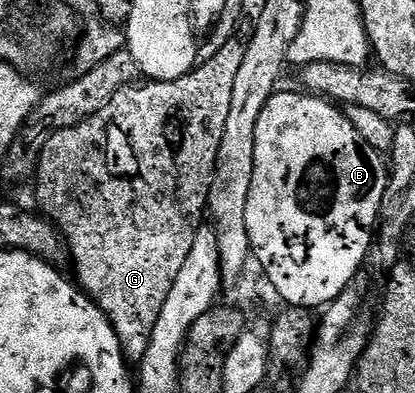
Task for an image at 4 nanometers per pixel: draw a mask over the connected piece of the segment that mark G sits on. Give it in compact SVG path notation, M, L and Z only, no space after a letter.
M239 37L230 39L214 57L201 61L190 73L173 82L148 80L143 83L145 86L133 84L122 88L122 92L118 92L118 96L114 96L114 100L110 100L110 104L106 104L106 108L102 108L94 116L90 116L90 120L86 120L74 128L66 128L57 134L49 134L48 143L40 151L40 160L36 163L34 171L36 202L41 206L39 209L46 215L48 221L60 231L63 241L66 243L67 253L68 250L72 253L72 262L76 265L74 278L79 289L83 290L99 306L100 311L108 317L118 336L120 346L129 359L141 360L146 355L159 313L162 312L163 304L170 295L178 272L181 271L186 258L190 255L195 234L199 232L200 226L205 221L208 193L216 171L218 152L222 148L222 132L226 132L226 116L230 116L230 100L234 100L234 79L242 69L242 60L246 60L248 51L248 42L240 41Z

